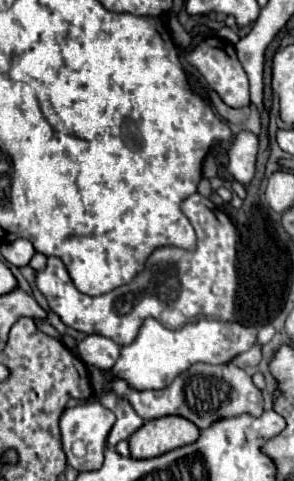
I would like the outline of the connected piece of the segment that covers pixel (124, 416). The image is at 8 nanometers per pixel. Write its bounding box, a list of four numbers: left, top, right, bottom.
[98,392,144,446]

